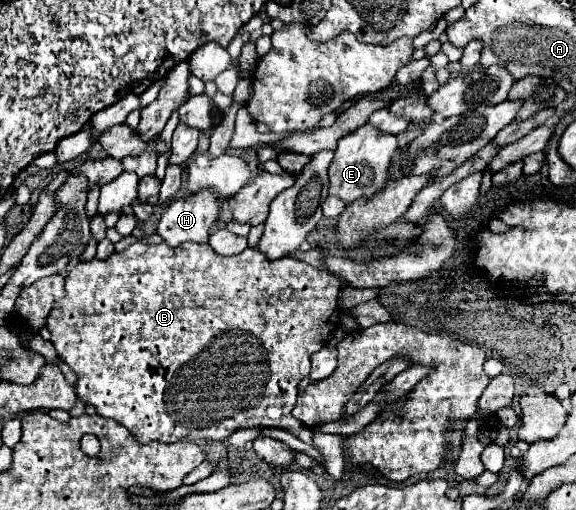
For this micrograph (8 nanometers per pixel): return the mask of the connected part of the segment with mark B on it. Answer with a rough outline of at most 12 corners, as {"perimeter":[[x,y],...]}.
{"perimeter":[[135,242],[47,328],[135,440],[291,410],[339,278]]}

